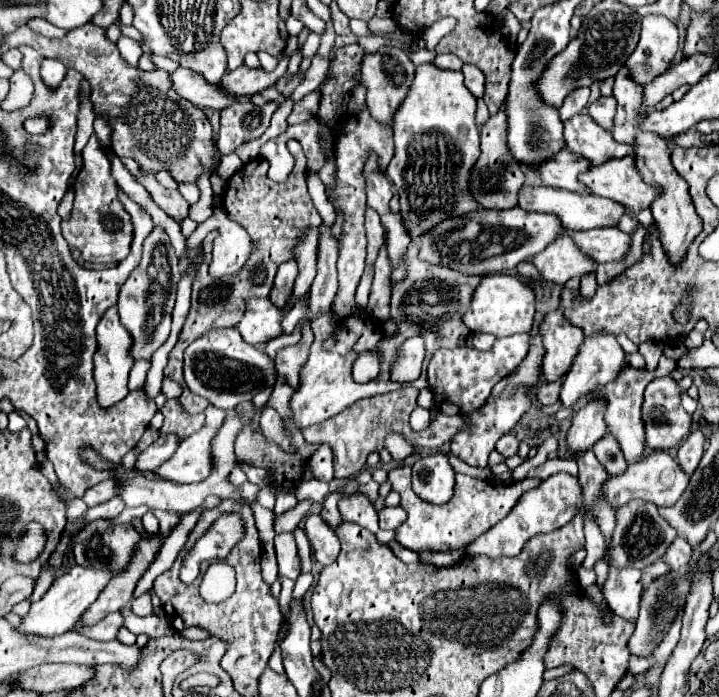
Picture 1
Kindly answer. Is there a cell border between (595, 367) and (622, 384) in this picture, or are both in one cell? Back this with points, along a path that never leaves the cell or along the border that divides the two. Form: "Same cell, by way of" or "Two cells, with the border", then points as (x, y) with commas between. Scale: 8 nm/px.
Two cells, with the border (585, 393), (590, 393), (601, 385), (609, 384), (616, 378), (617, 373), (621, 372), (621, 369), (627, 368), (629, 365)

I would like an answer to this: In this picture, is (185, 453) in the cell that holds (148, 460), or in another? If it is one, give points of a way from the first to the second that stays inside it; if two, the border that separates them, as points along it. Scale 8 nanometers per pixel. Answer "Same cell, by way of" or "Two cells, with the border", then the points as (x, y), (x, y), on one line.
Two cells, with the border (153, 473), (156, 471), (156, 468), (159, 468), (172, 456), (181, 441)

